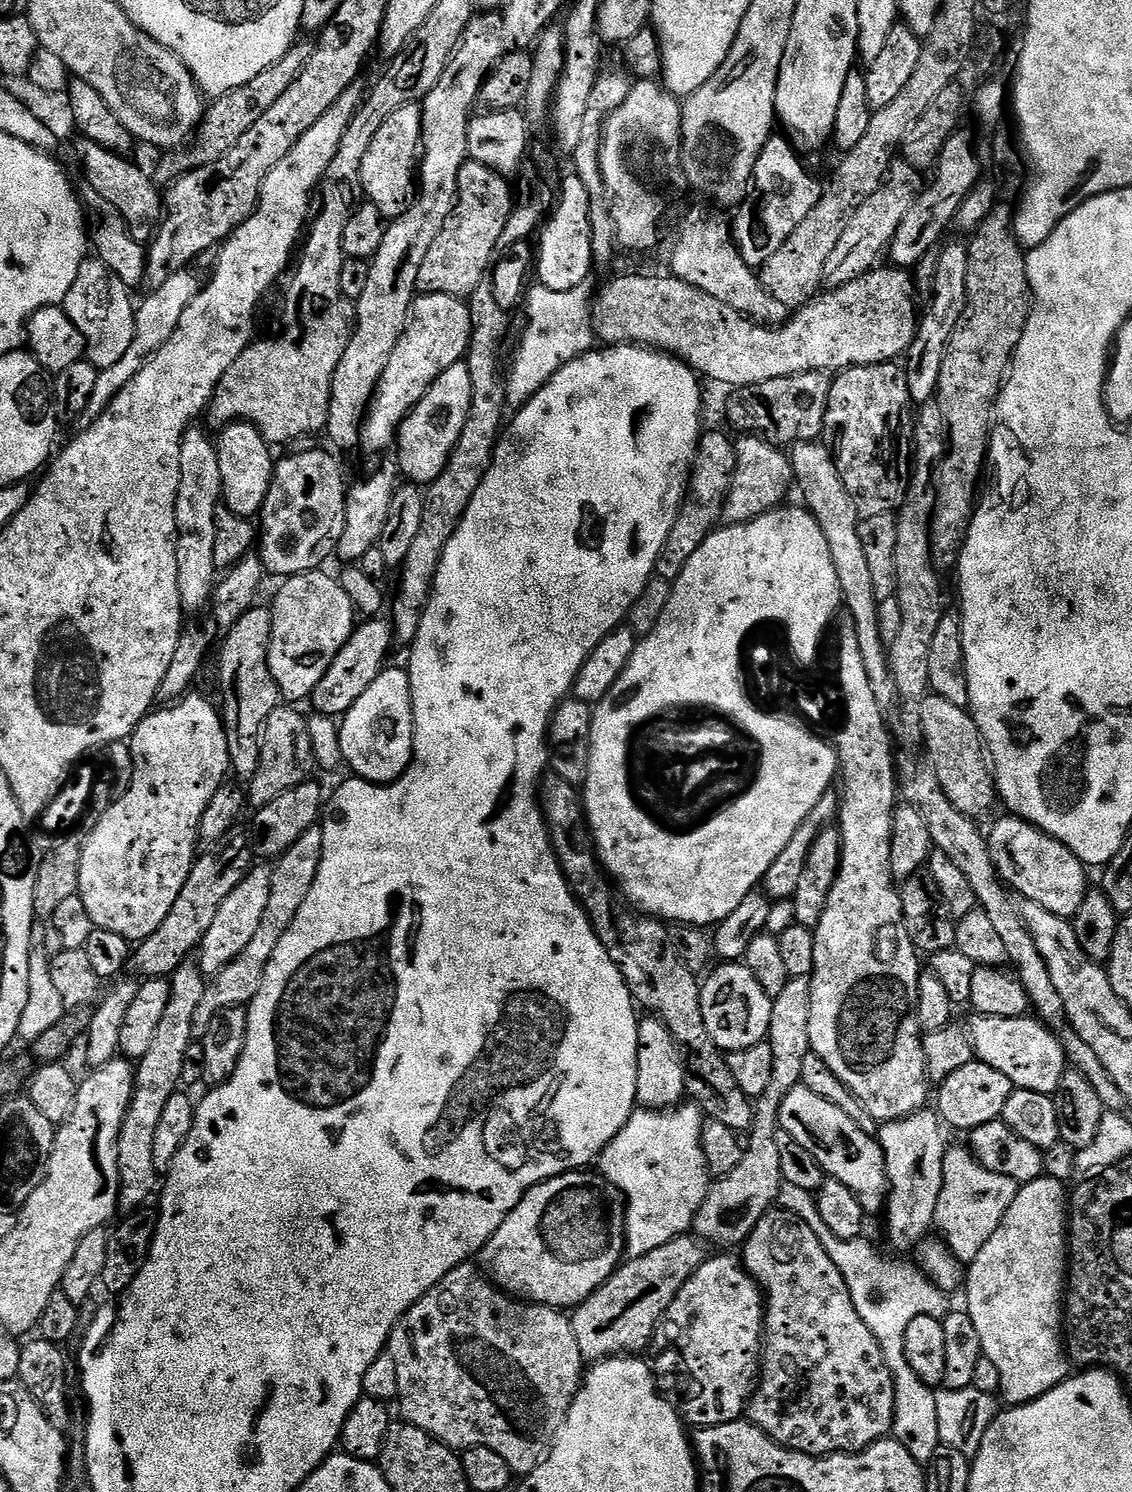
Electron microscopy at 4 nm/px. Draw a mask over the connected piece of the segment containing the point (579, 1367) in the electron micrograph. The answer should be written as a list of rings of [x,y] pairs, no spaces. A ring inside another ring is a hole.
[[[465,1262],[450,1270],[446,1278],[439,1280],[425,1296],[414,1302],[414,1306],[410,1306],[410,1310],[404,1312],[403,1318],[392,1327],[392,1336],[388,1339],[386,1352],[394,1358],[394,1367],[398,1369],[398,1405],[400,1404],[400,1412],[404,1415],[401,1417],[407,1423],[430,1433],[453,1450],[486,1446],[494,1450],[494,1454],[502,1454],[502,1458],[506,1458],[506,1462],[516,1474],[531,1474],[544,1459],[552,1441],[556,1439],[556,1431],[560,1429],[560,1423],[564,1420],[568,1407],[572,1405],[572,1397],[580,1388],[586,1371],[582,1350],[578,1350],[578,1338],[574,1338],[572,1321],[563,1311],[513,1298],[509,1293],[497,1288],[472,1262]]]

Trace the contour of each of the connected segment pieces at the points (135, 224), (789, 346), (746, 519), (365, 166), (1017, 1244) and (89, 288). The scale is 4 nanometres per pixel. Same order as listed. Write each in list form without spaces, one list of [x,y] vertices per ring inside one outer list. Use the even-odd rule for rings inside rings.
[[[81,139],[80,156],[84,159],[84,176],[87,187],[98,190],[98,194],[102,194],[102,198],[106,198],[106,202],[110,202],[114,206],[114,210],[118,210],[118,214],[122,214],[122,218],[128,227],[128,235],[136,240],[139,244],[147,245],[151,241],[161,219],[162,219],[162,192],[152,185],[152,180],[139,168],[136,164],[131,164],[121,153],[111,152],[109,148],[104,148],[101,144],[95,144],[92,140]]]
[[[895,266],[888,268],[873,267],[871,272],[864,272],[858,278],[846,282],[840,288],[834,288],[817,295],[816,299],[811,300],[809,304],[803,304],[801,308],[795,309],[779,327],[764,327],[757,324],[754,320],[749,320],[738,310],[718,302],[718,298],[706,294],[706,290],[698,290],[698,286],[687,284],[678,279],[677,276],[665,274],[665,276],[620,276],[617,280],[612,280],[595,297],[592,306],[592,335],[601,345],[611,346],[614,344],[635,344],[645,348],[653,349],[657,352],[666,352],[677,360],[683,360],[693,372],[701,377],[709,376],[712,380],[717,380],[720,384],[732,384],[733,389],[745,388],[758,382],[770,382],[770,378],[786,378],[794,374],[803,372],[827,372],[829,374],[839,373],[845,368],[853,367],[857,364],[887,364],[903,357],[908,351],[910,342],[916,333],[918,323],[918,308],[916,312],[916,288],[912,285],[912,280],[907,271]]]
[[[744,436],[735,441],[736,469],[732,475],[732,484],[728,487],[728,496],[724,500],[722,520],[725,525],[748,524],[767,512],[785,503],[784,495],[788,487],[793,487],[792,462],[784,456],[779,447],[768,444],[759,436]]]
[[[414,103],[394,110],[394,114],[382,122],[382,130],[378,130],[374,142],[370,142],[370,150],[366,150],[366,158],[362,161],[362,186],[367,203],[378,206],[388,222],[408,209],[414,199],[414,173],[418,168],[418,153],[422,148],[420,109],[421,105]]]
[[[1043,1175],[1039,1180],[1021,1187],[1014,1202],[1010,1202],[1010,1210],[1006,1210],[1006,1218],[1002,1218],[998,1230],[988,1239],[986,1246],[982,1246],[978,1258],[967,1265],[966,1310],[978,1329],[978,1338],[982,1338],[983,1356],[998,1366],[1000,1394],[1007,1405],[1028,1404],[1054,1390],[1070,1375],[1070,1361],[1062,1331],[1069,1263],[1070,1196],[1065,1181]]]
[[[95,258],[85,259],[78,270],[78,278],[74,278],[74,286],[70,286],[70,294],[66,294],[62,309],[69,316],[70,322],[83,334],[87,344],[86,359],[98,370],[114,366],[114,362],[119,362],[125,356],[130,342],[134,342],[137,305],[134,300],[132,304],[132,296],[130,289],[101,260]]]

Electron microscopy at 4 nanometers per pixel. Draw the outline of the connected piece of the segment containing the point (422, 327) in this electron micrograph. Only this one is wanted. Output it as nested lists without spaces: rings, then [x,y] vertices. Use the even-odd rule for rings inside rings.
[[[450,294],[417,295],[412,301],[412,314],[404,328],[394,354],[376,386],[368,405],[364,422],[360,426],[361,449],[380,452],[383,448],[393,447],[397,439],[400,423],[407,418],[413,406],[430,390],[430,386],[450,366],[461,363],[467,357],[468,343],[472,337],[472,315],[467,303],[461,297]]]

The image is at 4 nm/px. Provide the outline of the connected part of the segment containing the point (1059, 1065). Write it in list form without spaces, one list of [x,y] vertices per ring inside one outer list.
[[[976,1014],[971,1018],[972,1051],[979,1063],[994,1066],[994,1070],[1006,1074],[1016,1088],[1034,1090],[1047,1096],[1055,1094],[1058,1082],[1062,1082],[1062,1074],[1066,1071],[1064,1051],[1055,1032],[1027,1015],[998,1018]]]

